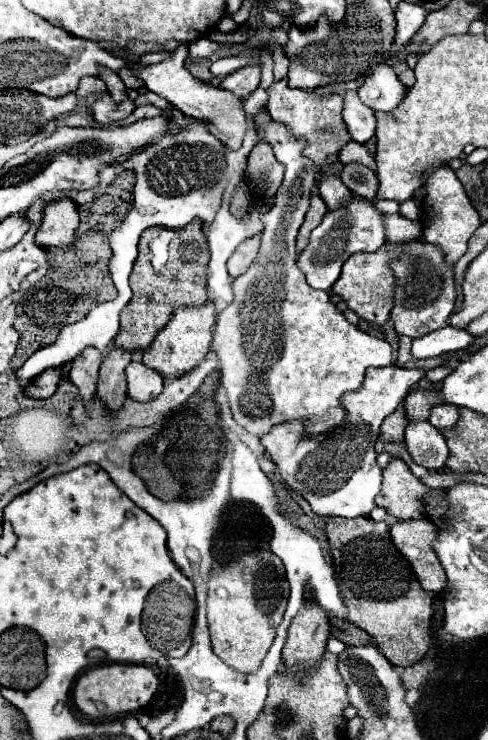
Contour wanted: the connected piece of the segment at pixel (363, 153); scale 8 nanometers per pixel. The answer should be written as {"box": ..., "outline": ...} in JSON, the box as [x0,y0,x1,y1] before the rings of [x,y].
{"box":[338,141,377,171],"outline":[[[355,141],[349,142],[341,150],[338,158],[343,165],[359,162],[373,171],[376,171],[377,168],[374,156],[368,151],[366,146]]]}

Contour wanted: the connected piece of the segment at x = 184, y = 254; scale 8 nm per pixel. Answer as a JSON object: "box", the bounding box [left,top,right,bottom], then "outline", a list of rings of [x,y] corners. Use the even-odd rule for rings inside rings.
{"box":[115,220,209,350],"outline":[[[201,220],[189,222],[185,228],[163,228],[163,226],[153,226],[147,228],[141,234],[139,242],[139,256],[135,262],[135,268],[131,272],[131,290],[133,298],[121,312],[121,332],[115,338],[115,344],[125,350],[143,350],[147,348],[157,332],[169,322],[169,316],[175,312],[179,306],[201,306],[207,300],[207,262],[209,262],[209,250],[207,250],[207,240],[201,230]]]}

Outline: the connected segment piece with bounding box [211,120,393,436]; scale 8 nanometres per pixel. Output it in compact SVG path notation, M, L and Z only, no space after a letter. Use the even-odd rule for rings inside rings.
M271 120L265 126L261 126L259 132L261 140L271 144L275 158L281 164L285 164L285 182L281 184L271 210L261 214L261 222L265 224L261 236L261 250L255 262L249 266L249 270L233 280L235 298L217 316L215 338L211 348L221 364L221 384L227 390L233 418L247 432L263 436L275 424L303 420L307 424L309 434L321 434L343 420L345 410L341 408L341 394L347 390L357 390L365 378L367 368L391 366L391 344L383 338L375 338L363 332L357 324L351 324L343 316L343 312L331 302L329 292L309 288L309 284L305 282L303 272L295 264L295 236L309 208L309 192L315 184L317 170L301 154L301 150L305 148L305 140L291 138L283 124Z

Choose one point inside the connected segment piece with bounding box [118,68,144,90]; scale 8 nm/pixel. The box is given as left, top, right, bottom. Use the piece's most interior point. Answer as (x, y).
(131, 81)

